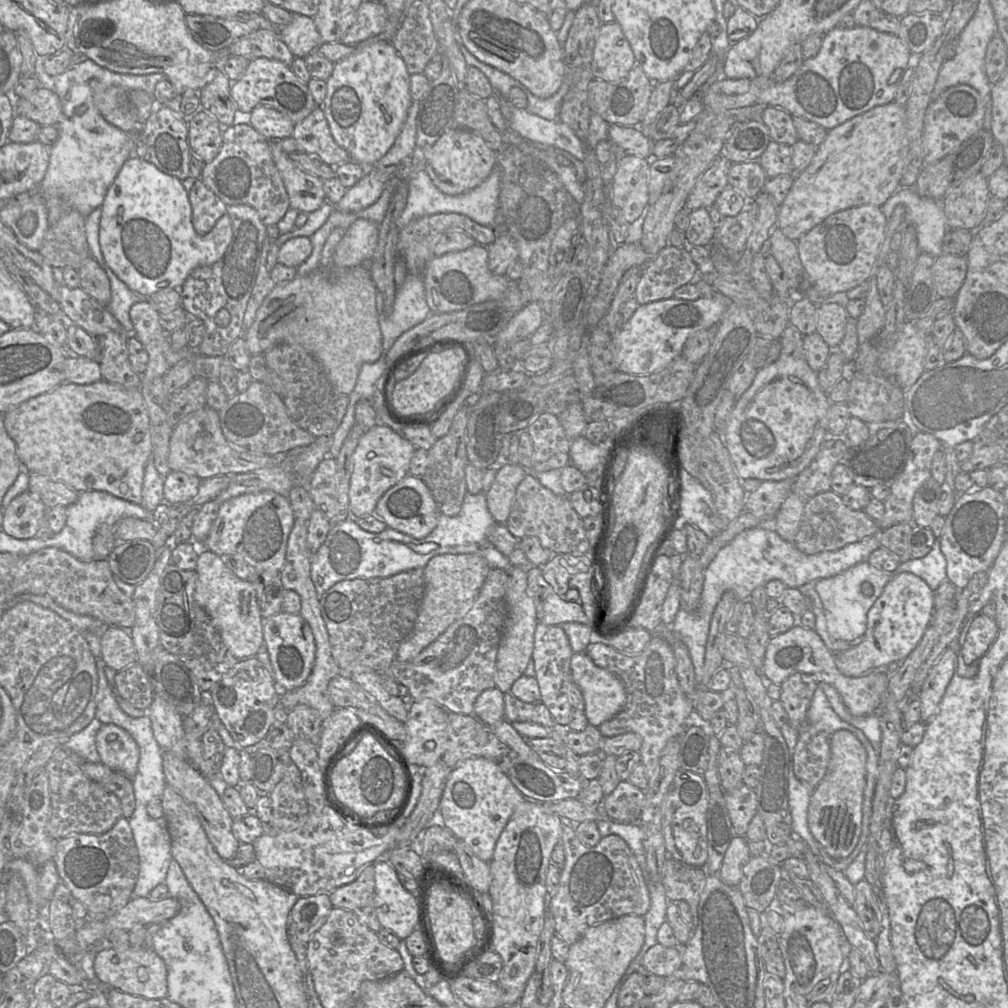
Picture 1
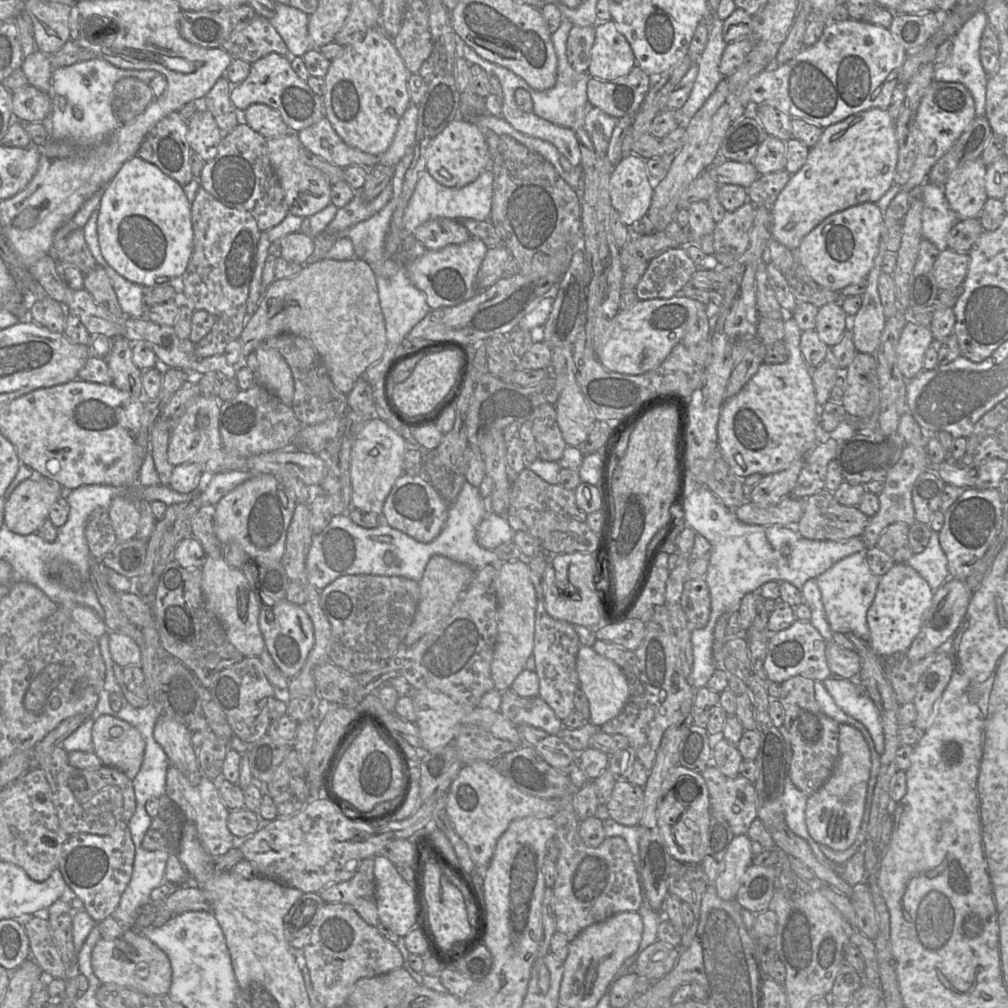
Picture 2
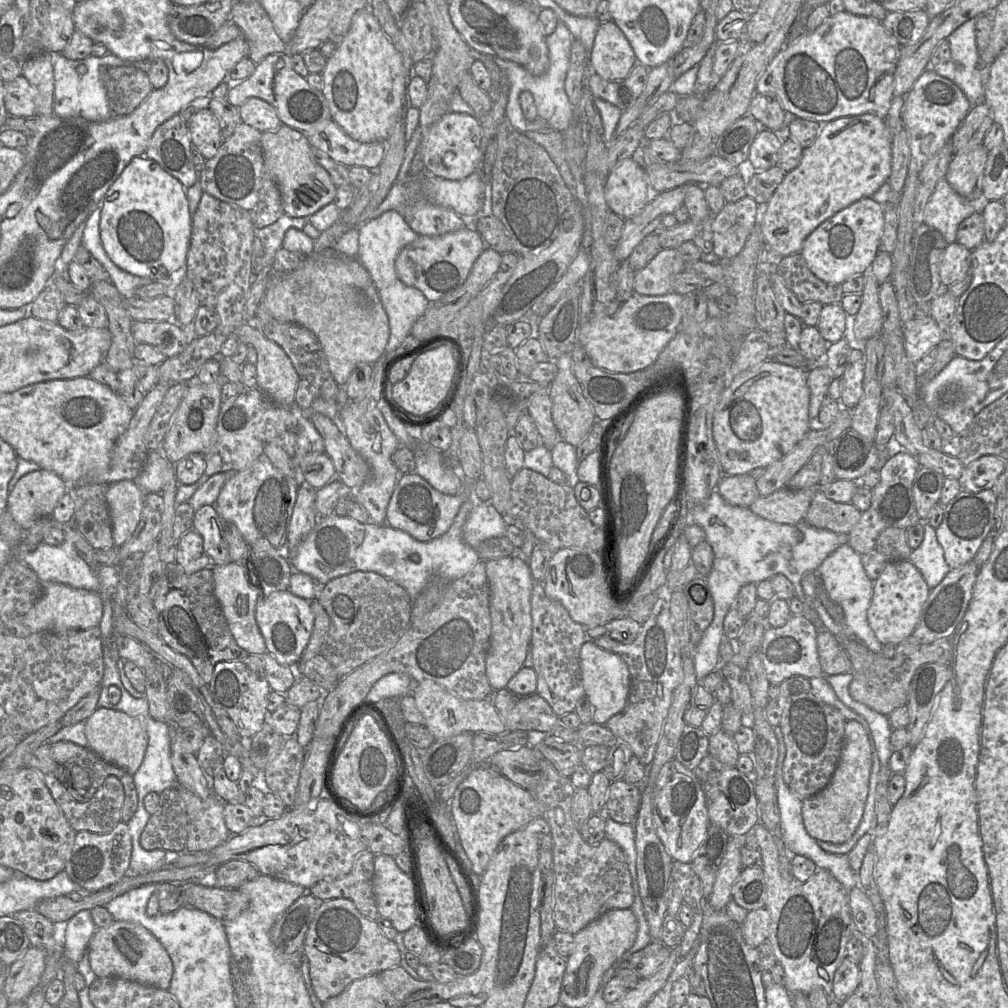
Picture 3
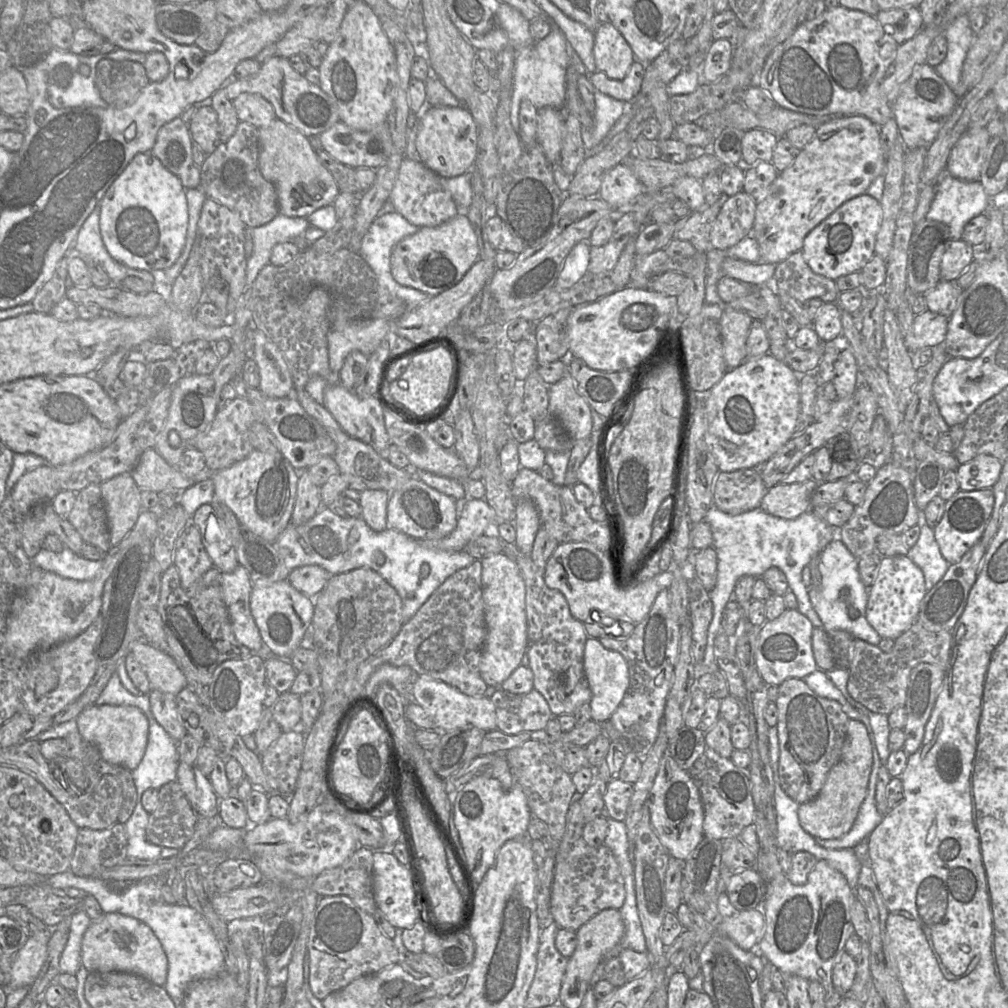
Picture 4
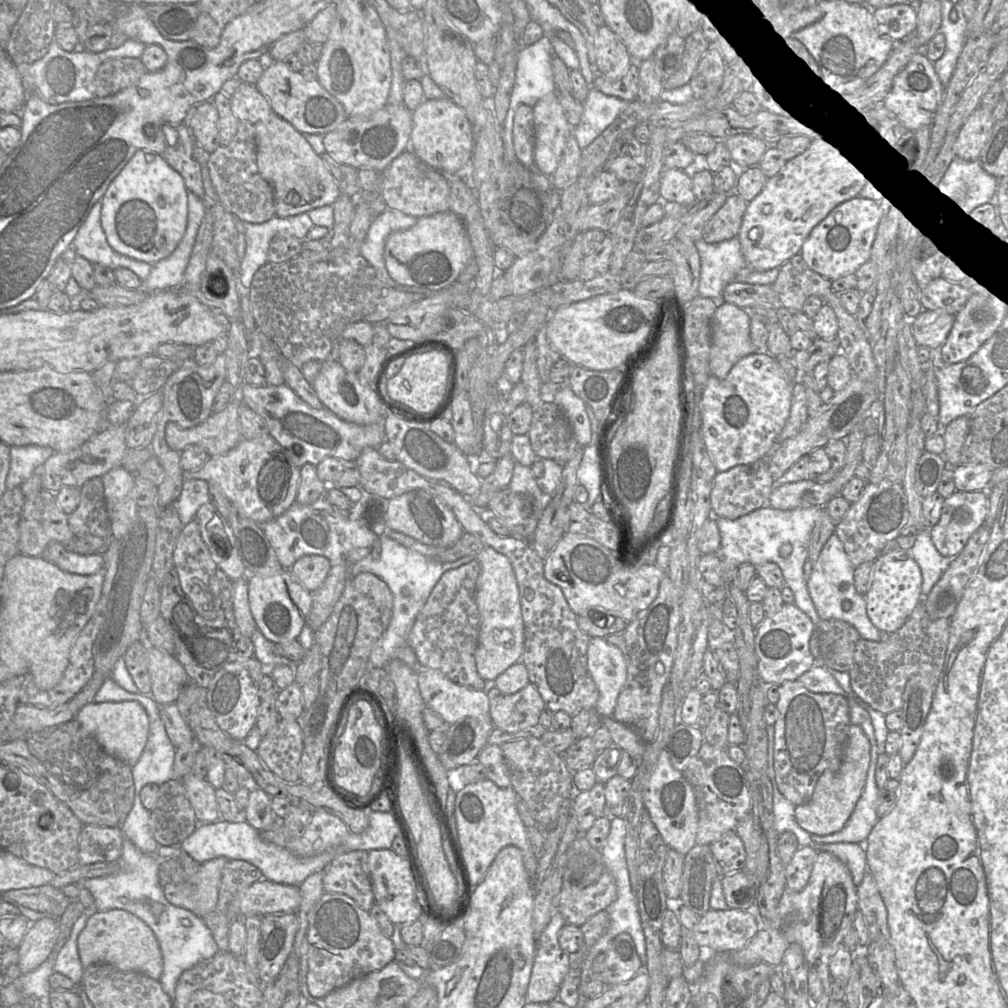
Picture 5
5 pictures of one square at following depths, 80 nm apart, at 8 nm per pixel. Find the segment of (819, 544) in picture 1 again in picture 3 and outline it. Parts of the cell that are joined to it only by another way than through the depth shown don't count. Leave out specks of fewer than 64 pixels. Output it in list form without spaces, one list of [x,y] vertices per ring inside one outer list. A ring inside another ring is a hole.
[[[818,490],[804,520],[815,528],[848,534],[859,522],[861,513],[851,502],[835,502],[827,498],[822,490]]]

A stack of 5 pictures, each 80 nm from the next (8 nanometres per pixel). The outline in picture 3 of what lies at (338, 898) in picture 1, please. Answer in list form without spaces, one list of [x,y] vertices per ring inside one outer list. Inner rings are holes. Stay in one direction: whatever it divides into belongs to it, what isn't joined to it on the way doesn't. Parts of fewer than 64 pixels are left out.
[[[369,849],[362,851],[348,874],[341,878],[320,880],[307,891],[323,901],[347,898],[363,916],[376,920],[378,909],[373,893],[374,857],[375,854]]]

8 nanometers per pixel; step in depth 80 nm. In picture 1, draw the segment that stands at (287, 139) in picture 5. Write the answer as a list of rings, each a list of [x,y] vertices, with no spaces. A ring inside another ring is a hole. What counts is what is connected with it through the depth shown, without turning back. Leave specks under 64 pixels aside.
[[[269,140],[273,161],[279,170],[288,193],[290,207],[311,213],[326,200],[323,180],[298,167],[282,150],[278,140]]]

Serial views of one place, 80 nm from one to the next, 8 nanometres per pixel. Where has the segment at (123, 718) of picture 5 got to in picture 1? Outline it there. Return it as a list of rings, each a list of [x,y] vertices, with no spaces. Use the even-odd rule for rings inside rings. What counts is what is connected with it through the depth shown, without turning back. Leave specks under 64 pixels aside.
[[[102,724],[95,738],[102,764],[133,778],[138,769],[139,748],[133,737],[114,724]]]

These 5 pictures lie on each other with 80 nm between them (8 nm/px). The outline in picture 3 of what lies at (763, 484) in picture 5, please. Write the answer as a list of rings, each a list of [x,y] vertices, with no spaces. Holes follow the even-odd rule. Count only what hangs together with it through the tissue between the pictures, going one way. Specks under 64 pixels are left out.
[[[749,474],[723,475],[716,490],[734,506],[749,507],[758,497],[756,480]]]

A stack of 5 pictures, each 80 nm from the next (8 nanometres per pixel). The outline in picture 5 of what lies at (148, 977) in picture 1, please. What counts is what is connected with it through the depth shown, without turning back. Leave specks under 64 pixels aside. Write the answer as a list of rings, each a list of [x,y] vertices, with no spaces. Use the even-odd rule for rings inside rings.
[[[123,909],[89,914],[87,924],[78,936],[77,945],[83,968],[106,963],[122,972],[138,972],[154,980],[161,977],[162,953],[153,931],[144,921]]]

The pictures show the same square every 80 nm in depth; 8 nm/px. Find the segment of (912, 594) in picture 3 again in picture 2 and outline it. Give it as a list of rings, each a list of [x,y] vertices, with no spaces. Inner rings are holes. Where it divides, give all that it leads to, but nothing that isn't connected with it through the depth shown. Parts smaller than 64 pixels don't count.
[[[896,563],[880,577],[875,598],[867,612],[868,643],[878,656],[906,652],[920,633],[934,592],[928,582],[907,563]]]

